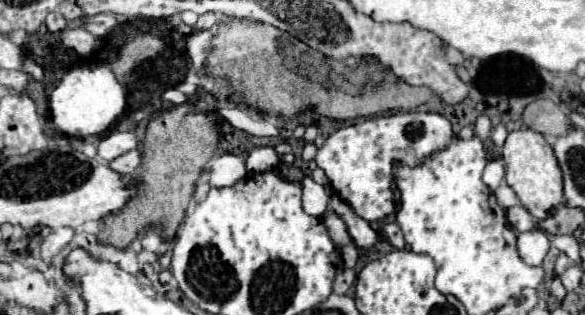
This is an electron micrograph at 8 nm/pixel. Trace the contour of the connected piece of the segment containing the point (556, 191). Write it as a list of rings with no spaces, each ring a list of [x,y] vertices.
[[[529,128],[511,132],[503,146],[503,162],[507,184],[515,190],[517,198],[535,218],[547,218],[549,210],[563,204],[563,174],[557,166],[557,158],[553,158],[553,146],[545,140],[543,134],[537,134]]]

